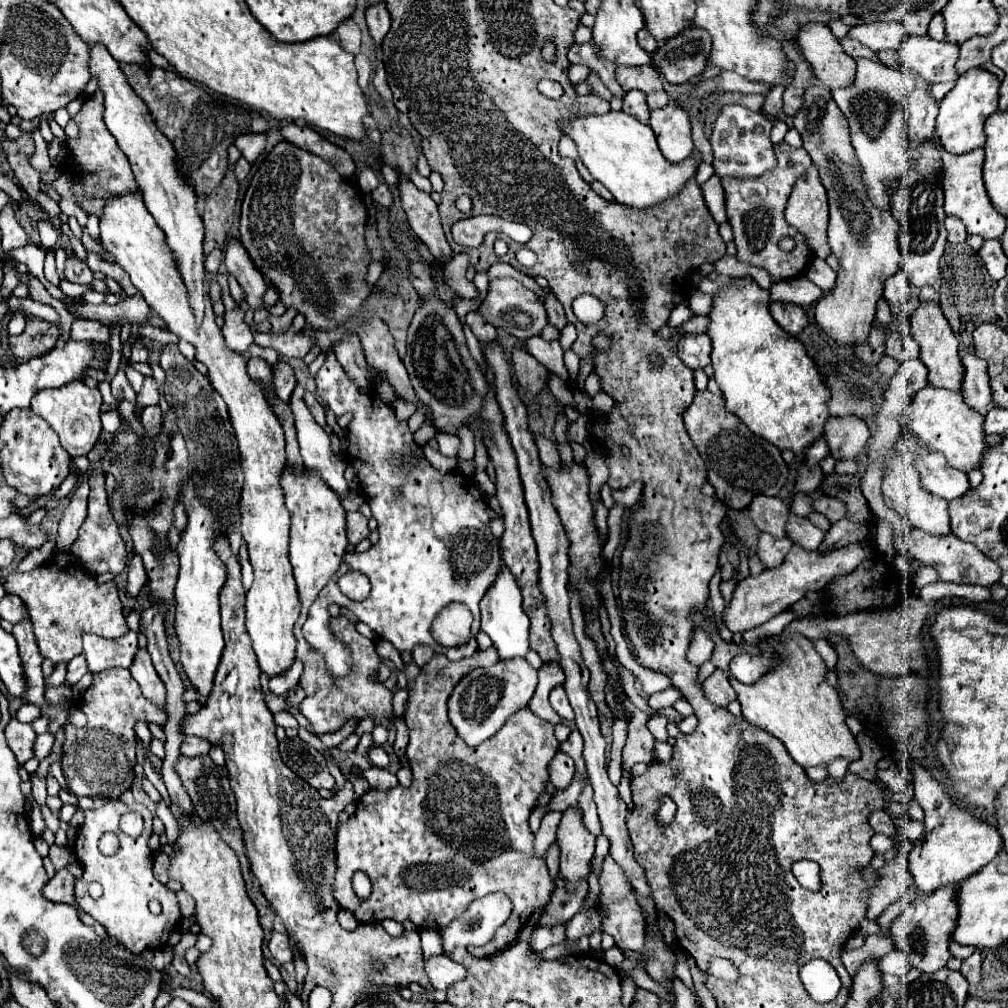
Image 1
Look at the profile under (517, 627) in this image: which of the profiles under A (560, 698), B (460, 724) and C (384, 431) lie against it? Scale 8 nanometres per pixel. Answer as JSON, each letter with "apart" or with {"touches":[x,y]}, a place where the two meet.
{"A":"apart","B":{"touches":[512,658]},"C":{"touches":[484,594]}}

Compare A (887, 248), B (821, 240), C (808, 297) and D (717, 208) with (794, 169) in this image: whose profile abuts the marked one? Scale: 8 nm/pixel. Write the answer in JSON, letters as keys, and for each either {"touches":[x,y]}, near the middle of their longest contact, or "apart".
{"A":{"touches":[808,153]},"B":{"touches":[791,224]},"C":{"touches":[790,278]},"D":{"touches":[724,199]}}

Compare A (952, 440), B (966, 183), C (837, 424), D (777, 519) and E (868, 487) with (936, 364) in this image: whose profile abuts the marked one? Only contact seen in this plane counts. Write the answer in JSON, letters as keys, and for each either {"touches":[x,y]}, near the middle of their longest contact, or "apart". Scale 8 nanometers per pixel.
{"A":{"touches":[944,388]},"B":"apart","C":"apart","D":"apart","E":{"touches":[926,369]}}

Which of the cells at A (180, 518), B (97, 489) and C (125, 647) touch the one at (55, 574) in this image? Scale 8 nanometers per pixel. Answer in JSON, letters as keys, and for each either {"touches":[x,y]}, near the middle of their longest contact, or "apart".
{"A":"apart","B":{"touches":[81,562]},"C":{"touches":[99,636]}}

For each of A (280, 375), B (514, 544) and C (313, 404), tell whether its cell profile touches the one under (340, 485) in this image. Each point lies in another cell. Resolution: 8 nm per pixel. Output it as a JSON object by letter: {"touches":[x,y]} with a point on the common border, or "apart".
{"A":{"touches":[291,393]},"B":"apart","C":{"touches":[311,413]}}

